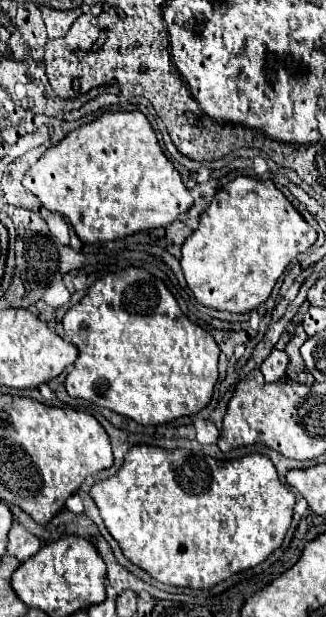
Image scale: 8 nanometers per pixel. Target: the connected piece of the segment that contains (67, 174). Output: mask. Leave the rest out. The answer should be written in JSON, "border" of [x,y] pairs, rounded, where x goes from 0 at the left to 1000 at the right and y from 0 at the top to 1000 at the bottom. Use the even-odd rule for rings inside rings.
{"border":[[[429,180],[319,183],[282,199],[209,216],[184,232],[147,238],[117,264],[86,274],[67,300],[98,310],[147,342],[209,352],[233,381],[258,394],[380,387],[442,371],[503,368],[546,352],[546,339],[583,339],[595,332],[595,323],[564,303],[552,280],[497,248],[454,193]]]}

